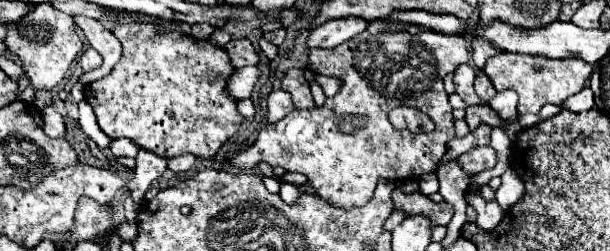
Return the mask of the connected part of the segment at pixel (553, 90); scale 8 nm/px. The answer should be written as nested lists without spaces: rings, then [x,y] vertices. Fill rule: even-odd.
[[[501,52],[499,56],[493,56],[491,60],[487,60],[483,72],[489,76],[489,80],[493,82],[495,90],[507,90],[513,88],[519,94],[519,104],[517,104],[517,112],[519,114],[539,114],[539,110],[545,104],[557,104],[561,106],[561,102],[577,92],[581,92],[593,72],[593,66],[587,64],[585,60],[579,58],[562,58],[548,59],[533,56],[515,56],[511,52]]]

